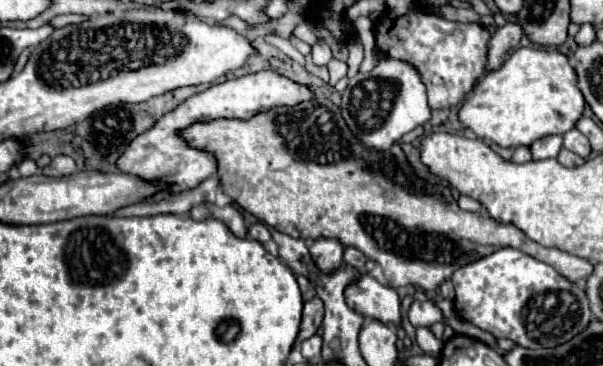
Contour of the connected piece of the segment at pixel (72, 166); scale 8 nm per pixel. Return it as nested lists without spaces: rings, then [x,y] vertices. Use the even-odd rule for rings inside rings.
[[[60,155],[60,157],[54,157],[52,163],[46,165],[46,167],[42,169],[42,173],[48,175],[48,177],[64,177],[64,175],[72,175],[72,173],[76,173],[76,163],[74,163],[70,157]]]

